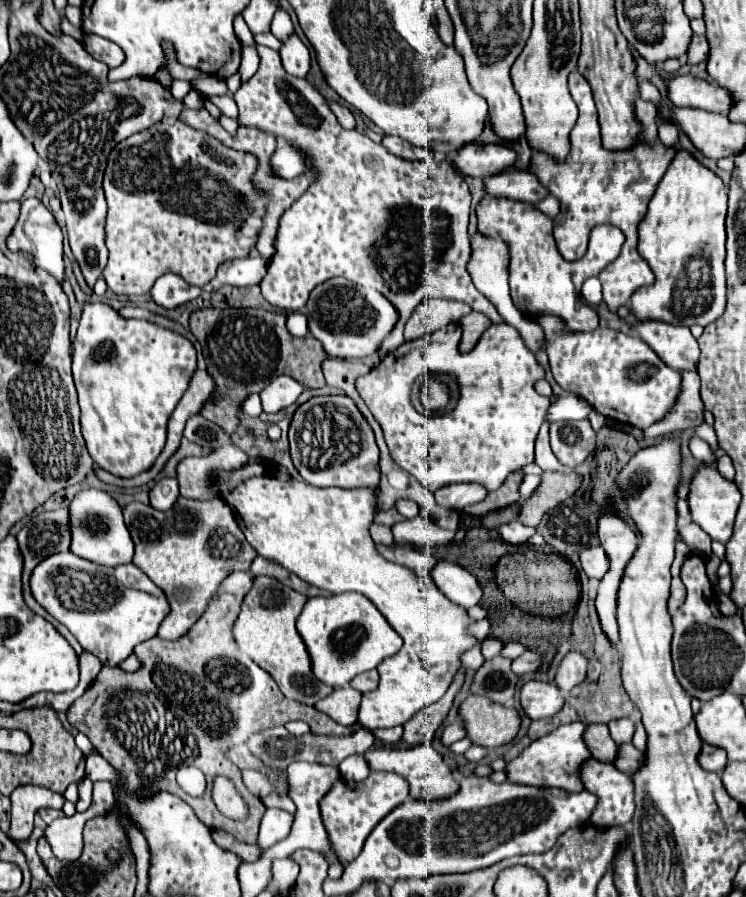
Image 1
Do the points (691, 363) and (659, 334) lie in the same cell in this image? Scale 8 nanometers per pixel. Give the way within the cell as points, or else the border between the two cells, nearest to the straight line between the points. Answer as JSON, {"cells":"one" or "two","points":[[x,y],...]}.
{"cells":"one","points":[[663,339]]}

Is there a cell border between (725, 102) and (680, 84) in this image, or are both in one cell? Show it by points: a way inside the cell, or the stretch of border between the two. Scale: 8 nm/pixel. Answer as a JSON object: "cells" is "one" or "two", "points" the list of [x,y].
{"cells":"one","points":[[702,100]]}

